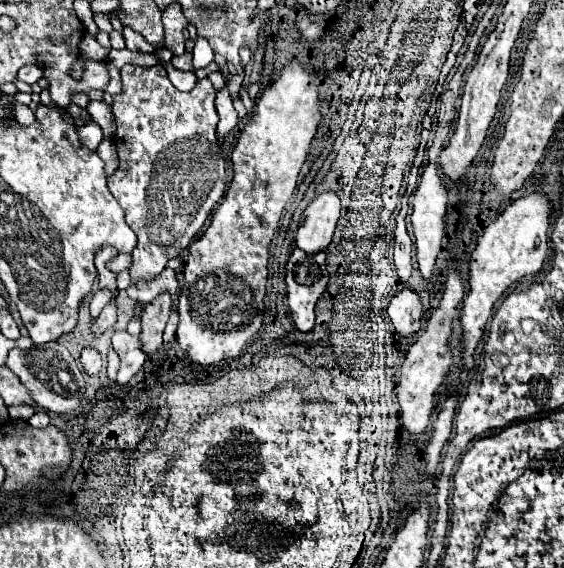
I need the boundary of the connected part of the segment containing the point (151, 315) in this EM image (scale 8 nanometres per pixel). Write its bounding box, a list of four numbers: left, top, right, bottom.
[141,292,171,354]

